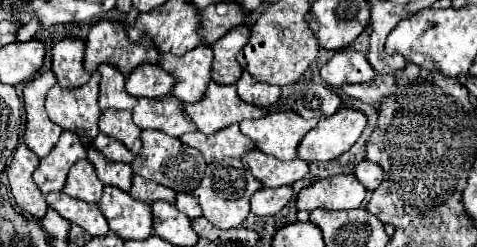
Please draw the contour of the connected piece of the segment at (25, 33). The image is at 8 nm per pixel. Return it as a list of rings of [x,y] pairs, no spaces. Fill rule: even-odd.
[[[36,18],[36,20],[32,20],[32,22],[28,22],[28,24],[24,24],[22,28],[20,28],[20,34],[18,34],[18,40],[22,42],[22,40],[30,40],[30,38],[34,38],[34,34],[40,30],[40,20]]]

